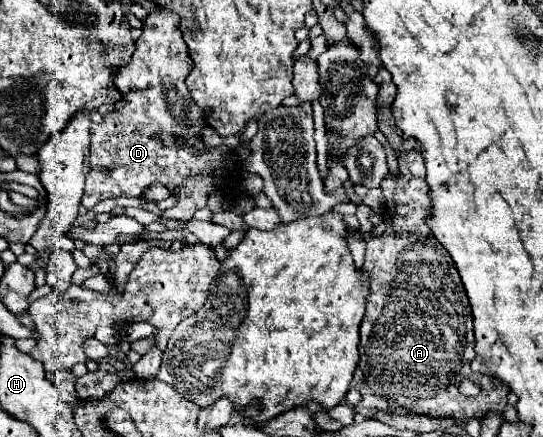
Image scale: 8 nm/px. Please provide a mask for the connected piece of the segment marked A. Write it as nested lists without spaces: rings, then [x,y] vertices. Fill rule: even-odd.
[[[414,149],[406,151],[406,155],[398,155],[398,171],[398,175],[388,173],[380,185],[386,197],[382,213],[386,231],[366,243],[366,259],[362,267],[372,275],[372,295],[366,299],[366,315],[360,325],[360,371],[364,373],[366,385],[374,395],[390,399],[398,407],[404,407],[416,415],[464,421],[470,417],[482,419],[490,411],[502,413],[506,407],[506,395],[510,387],[502,383],[502,391],[498,391],[498,387],[492,385],[492,377],[478,375],[470,369],[470,361],[474,359],[472,307],[462,287],[458,269],[450,259],[450,253],[442,247],[442,243],[434,239],[426,223],[426,219],[430,217],[432,199],[430,187],[426,183],[426,167],[422,153]],[[468,377],[472,377],[472,381],[482,387],[480,395],[466,397],[460,393],[458,385]]]

